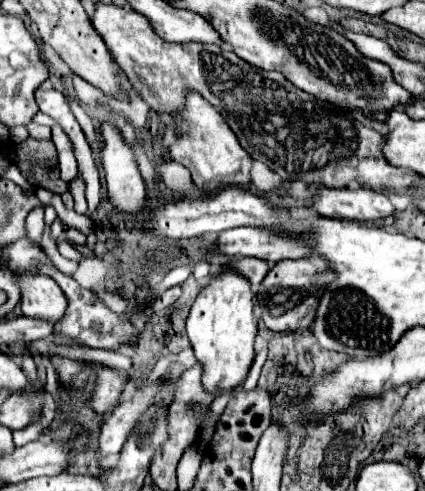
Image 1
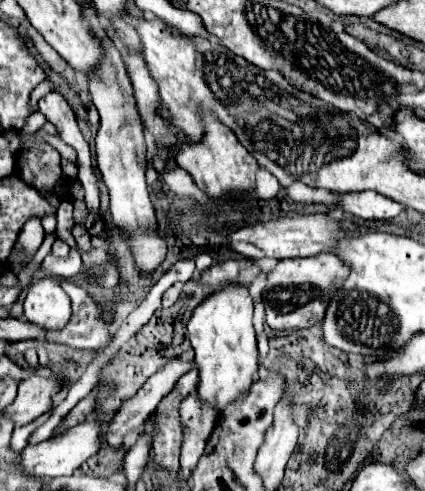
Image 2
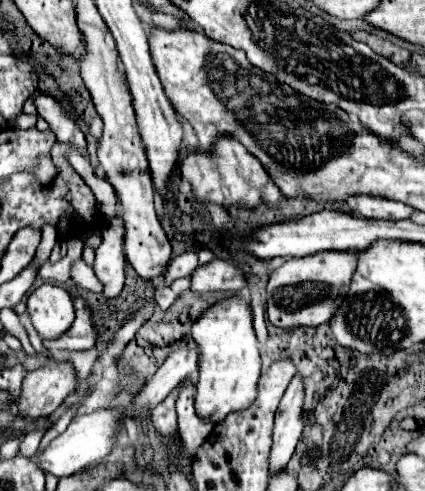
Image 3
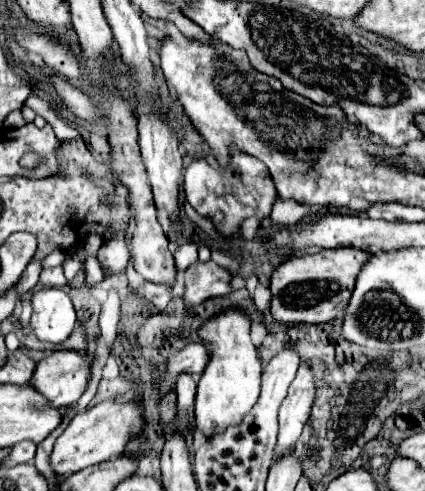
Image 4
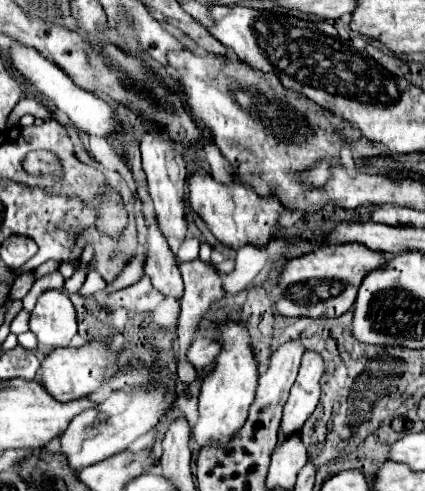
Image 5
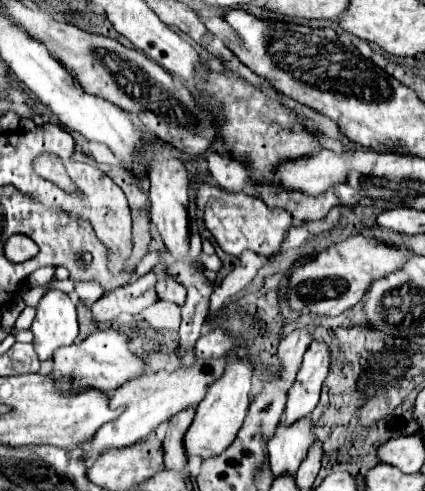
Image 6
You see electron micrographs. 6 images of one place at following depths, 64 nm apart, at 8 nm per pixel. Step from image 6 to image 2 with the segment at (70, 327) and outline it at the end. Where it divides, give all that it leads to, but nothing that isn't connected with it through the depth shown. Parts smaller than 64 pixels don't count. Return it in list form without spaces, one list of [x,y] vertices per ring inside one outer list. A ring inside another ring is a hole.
[[[52,278],[32,280],[26,286],[24,316],[46,330],[62,328],[70,320],[70,298]]]

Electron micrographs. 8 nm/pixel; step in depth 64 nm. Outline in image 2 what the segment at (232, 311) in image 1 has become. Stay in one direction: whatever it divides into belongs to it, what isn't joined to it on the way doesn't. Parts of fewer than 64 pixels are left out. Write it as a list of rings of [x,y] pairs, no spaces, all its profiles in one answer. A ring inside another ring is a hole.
[[[226,284],[206,296],[192,312],[188,320],[188,338],[196,352],[196,368],[200,370],[200,384],[198,384],[198,398],[210,402],[214,408],[224,410],[226,404],[236,400],[242,392],[246,392],[252,384],[252,376],[258,366],[258,348],[256,348],[256,334],[252,326],[252,298],[248,288],[242,284]]]

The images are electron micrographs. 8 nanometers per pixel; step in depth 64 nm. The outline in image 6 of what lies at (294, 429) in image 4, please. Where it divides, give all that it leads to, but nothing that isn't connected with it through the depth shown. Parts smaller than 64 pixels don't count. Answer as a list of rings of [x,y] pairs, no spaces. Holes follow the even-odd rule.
[[[312,342],[304,354],[296,382],[288,392],[288,402],[282,420],[284,426],[292,426],[294,422],[306,418],[316,408],[328,368],[330,368],[330,354],[326,344]]]

